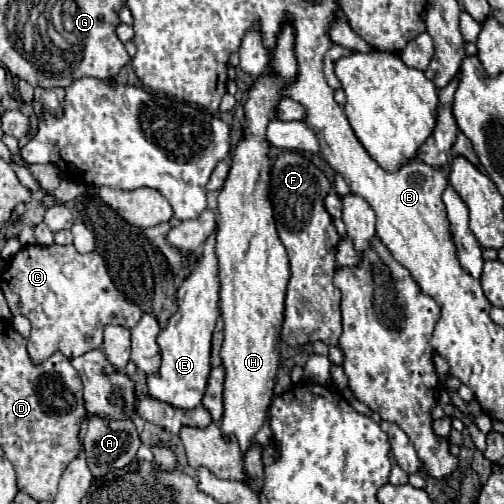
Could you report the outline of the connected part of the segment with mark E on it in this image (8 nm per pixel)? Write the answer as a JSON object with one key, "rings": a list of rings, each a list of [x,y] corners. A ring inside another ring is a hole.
{"rings":[[[214,235],[206,241],[202,261],[194,273],[182,281],[178,289],[178,311],[170,317],[168,327],[158,335],[160,349],[160,369],[154,377],[146,379],[148,395],[168,403],[170,407],[194,409],[202,403],[210,375],[210,349],[212,349],[212,331],[218,319],[218,267],[214,255]]]}

